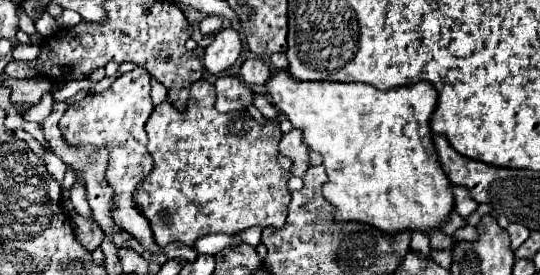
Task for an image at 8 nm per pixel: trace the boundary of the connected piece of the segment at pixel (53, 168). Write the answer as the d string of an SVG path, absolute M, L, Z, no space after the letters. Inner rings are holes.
M45 152L45 164L47 164L47 170L49 174L63 186L63 174L65 174L65 162L57 156L57 154L51 154L51 152Z

